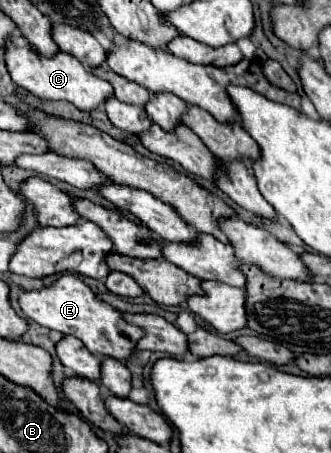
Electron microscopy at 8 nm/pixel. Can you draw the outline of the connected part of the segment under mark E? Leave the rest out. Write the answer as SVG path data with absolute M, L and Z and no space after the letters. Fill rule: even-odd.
M65 274L59 278L59 282L39 292L23 292L19 304L29 320L49 330L71 334L79 338L85 344L85 348L91 350L91 354L109 356L119 362L129 360L129 356L135 350L135 342L139 342L143 336L143 330L139 326L125 322L123 314L117 308L99 300L97 294L93 294L93 290L75 274Z

